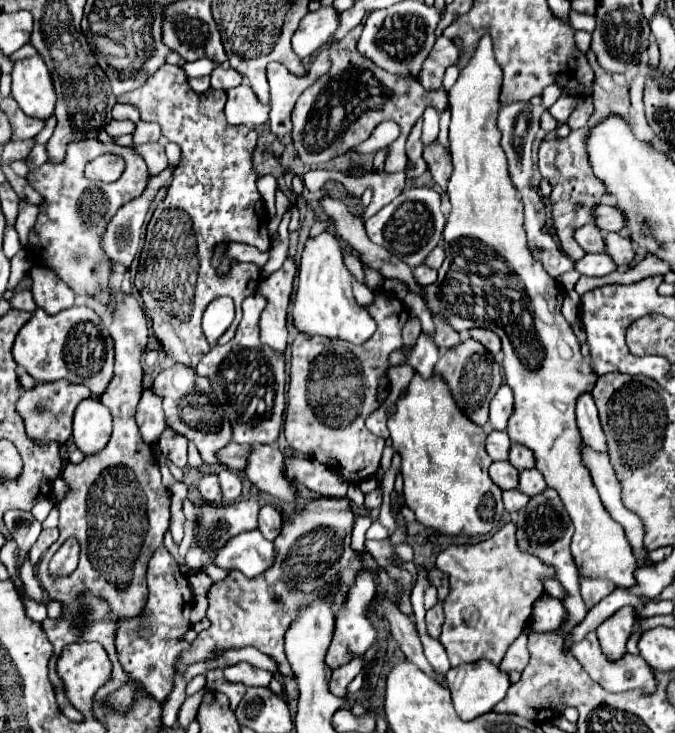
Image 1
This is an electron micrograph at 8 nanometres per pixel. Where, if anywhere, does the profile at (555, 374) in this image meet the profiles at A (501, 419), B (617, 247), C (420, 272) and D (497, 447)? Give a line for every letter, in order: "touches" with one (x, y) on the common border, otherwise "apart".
A: touches (513, 402)
B: apart
C: touches (432, 282)
D: touches (508, 436)

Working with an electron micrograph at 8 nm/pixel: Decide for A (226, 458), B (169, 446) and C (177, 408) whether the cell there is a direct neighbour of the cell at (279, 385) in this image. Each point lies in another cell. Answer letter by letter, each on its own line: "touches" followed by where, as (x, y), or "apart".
A: touches (239, 443)
B: apart
C: touches (209, 384)

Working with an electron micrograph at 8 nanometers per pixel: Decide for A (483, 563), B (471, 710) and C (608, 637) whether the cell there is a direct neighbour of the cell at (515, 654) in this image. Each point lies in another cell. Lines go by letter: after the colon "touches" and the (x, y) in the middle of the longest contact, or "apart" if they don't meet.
A: touches (508, 649)
B: touches (502, 670)
C: apart

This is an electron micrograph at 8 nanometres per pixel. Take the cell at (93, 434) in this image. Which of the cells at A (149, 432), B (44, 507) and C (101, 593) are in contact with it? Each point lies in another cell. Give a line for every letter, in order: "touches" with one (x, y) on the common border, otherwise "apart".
A: apart
B: apart
C: touches (111, 429)

